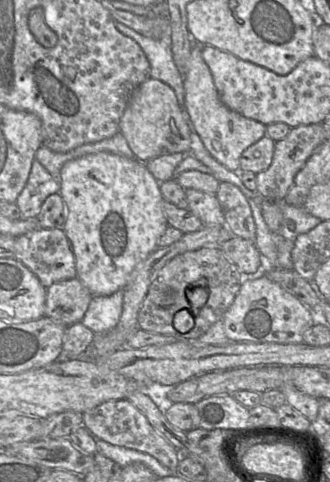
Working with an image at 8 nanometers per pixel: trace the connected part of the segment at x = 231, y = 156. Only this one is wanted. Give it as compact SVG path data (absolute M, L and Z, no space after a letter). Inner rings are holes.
M193 44L191 48L187 71L183 75L183 86L186 109L205 148L230 171L241 171L242 152L266 135L266 125L231 110L221 101L199 44Z

